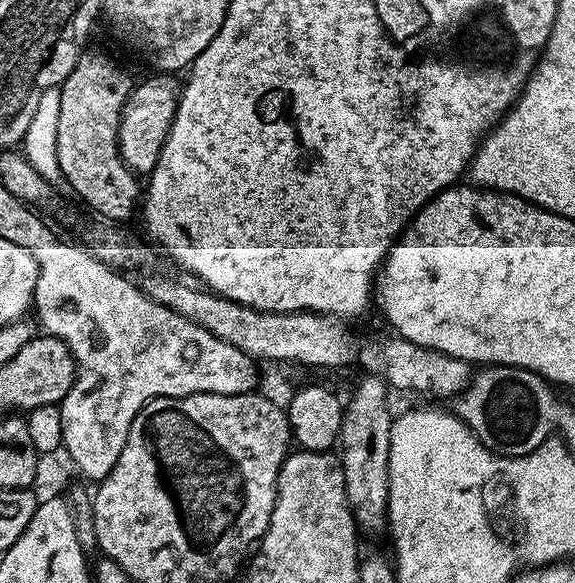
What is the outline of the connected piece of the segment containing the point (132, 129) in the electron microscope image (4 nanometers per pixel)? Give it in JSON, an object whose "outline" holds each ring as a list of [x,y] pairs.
{"outline":[[[159,72],[158,77],[150,77],[133,86],[124,103],[124,111],[118,128],[118,153],[122,162],[129,167],[135,175],[149,175],[158,162],[160,151],[164,147],[166,137],[176,115],[180,81],[177,76]]]}

